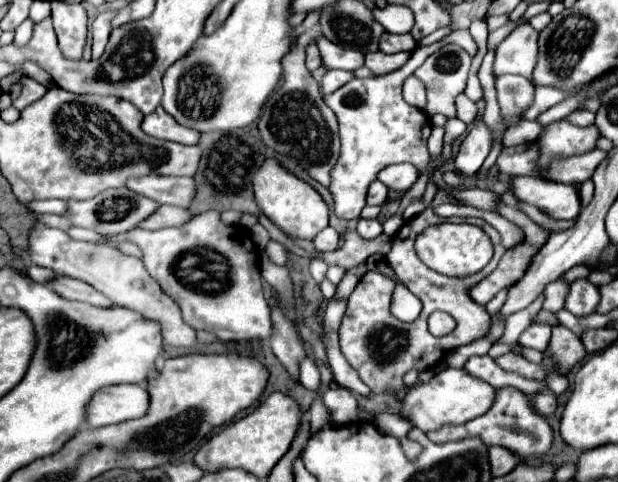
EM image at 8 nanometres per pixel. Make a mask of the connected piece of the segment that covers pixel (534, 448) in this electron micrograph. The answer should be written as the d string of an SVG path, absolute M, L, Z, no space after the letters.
M500 388L496 390L494 396L494 404L492 410L488 410L484 416L478 416L466 424L460 426L448 426L446 430L436 430L436 432L428 432L428 438L436 444L446 444L446 442L456 442L456 440L466 440L466 438L482 438L482 442L486 446L502 446L508 448L510 452L514 452L522 462L528 462L530 458L540 458L544 456L554 440L552 428L546 422L546 418L542 414L538 414L530 402L530 398L516 390L516 388Z

